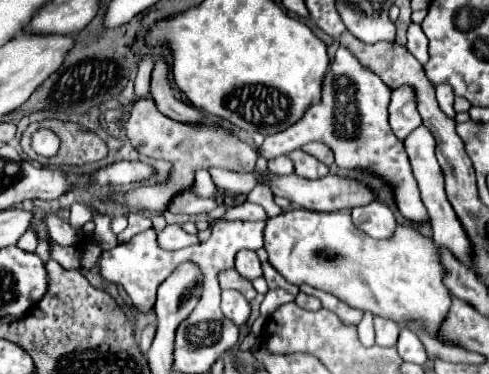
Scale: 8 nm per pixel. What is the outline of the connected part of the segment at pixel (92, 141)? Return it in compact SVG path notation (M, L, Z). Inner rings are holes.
M43 120L43 122L31 124L23 132L21 146L31 160L35 160L43 166L57 166L57 164L77 164L77 166L81 166L81 164L87 164L87 162L103 160L107 156L107 144L93 130L87 130L87 128L73 124L73 122L61 122L61 120ZM41 128L53 130L61 140L59 152L51 158L43 158L43 156L35 154L33 148L31 148L31 136L33 136L33 132L37 132Z

